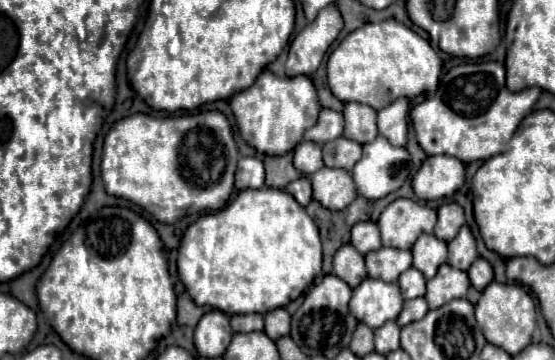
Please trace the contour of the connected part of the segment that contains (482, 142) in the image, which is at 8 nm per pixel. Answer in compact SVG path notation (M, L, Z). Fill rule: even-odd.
M497 61L457 65L441 79L435 93L411 109L417 143L427 155L453 155L463 163L489 159L505 151L519 121L531 113L539 95L537 87L511 93L505 87L505 67Z

